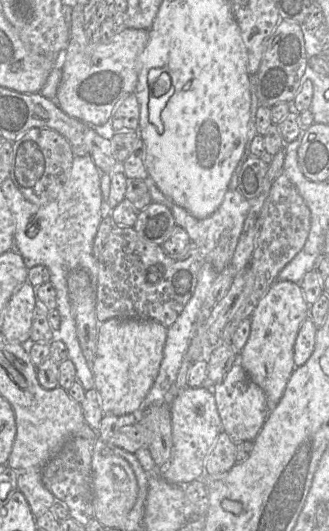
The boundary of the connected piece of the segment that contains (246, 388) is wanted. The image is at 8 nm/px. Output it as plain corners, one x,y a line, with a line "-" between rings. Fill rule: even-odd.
235,363
224,379
211,388
223,431
236,444
242,441
254,441
269,415
264,391
251,380
240,363

